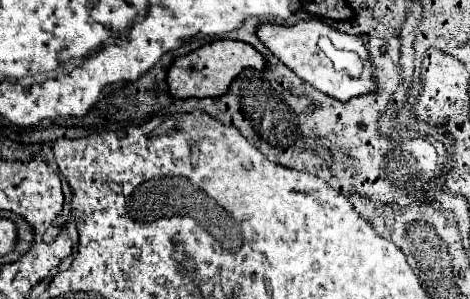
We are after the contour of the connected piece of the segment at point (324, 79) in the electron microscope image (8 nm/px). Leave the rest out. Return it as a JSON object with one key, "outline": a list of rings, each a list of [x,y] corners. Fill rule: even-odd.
{"outline":[[[307,19],[307,21],[297,21],[295,25],[277,25],[277,23],[261,23],[255,31],[255,35],[259,37],[259,41],[277,57],[281,59],[283,65],[287,65],[297,77],[301,77],[303,81],[307,81],[309,85],[313,85],[315,89],[339,99],[339,101],[349,101],[351,97],[357,97],[357,95],[363,95],[363,93],[369,93],[375,89],[375,83],[373,83],[373,65],[369,63],[369,53],[365,51],[365,45],[361,45],[361,39],[355,39],[353,35],[347,35],[347,33],[341,33],[329,25],[325,25],[323,21],[319,19]],[[319,37],[329,37],[331,43],[335,43],[337,47],[343,47],[343,49],[351,49],[351,51],[357,51],[363,61],[365,61],[365,77],[359,77],[359,79],[351,79],[345,71],[337,73],[333,69],[333,63],[329,61],[329,57],[317,47],[317,39]]]}

